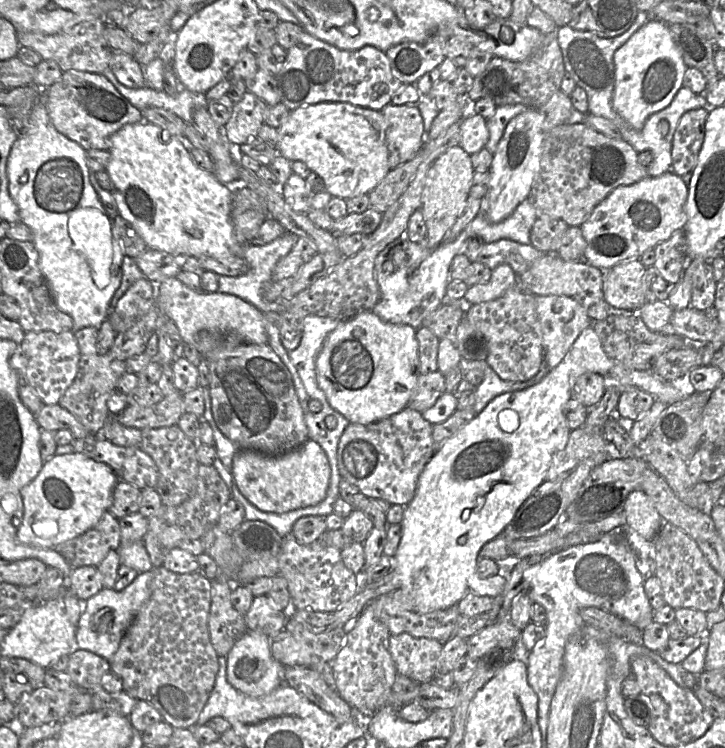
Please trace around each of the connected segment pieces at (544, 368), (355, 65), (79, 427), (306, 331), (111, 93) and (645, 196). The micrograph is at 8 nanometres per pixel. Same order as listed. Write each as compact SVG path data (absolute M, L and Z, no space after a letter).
M543 360L538 373L531 379L523 382L509 382L502 380L485 361L467 362L465 366L460 365L460 367L462 367L463 371L465 368L475 368L484 372L482 383L475 387L475 404L472 407L472 411L476 415L496 396L529 388L539 383L550 370L547 363Z
M302 31L298 42L287 50L283 67L276 76L280 99L290 110L321 102L347 102L381 111L403 85L391 70L385 52L373 46L341 50Z
M59 404L44 405L34 415L41 430L52 432L68 430L76 440L83 439L91 434L75 415Z
M308 315L303 319L303 334L299 346L289 351L289 357L303 381L311 399L327 403L326 395L319 387L316 376L316 359L328 335L343 321L335 318Z
M70 69L62 72L58 81L41 88L49 121L53 128L68 139L78 143L85 151L109 150L109 139L126 124L144 121L138 108L132 105L104 76L83 70Z
M672 171L617 187L580 226L587 244L583 260L608 271L618 263L638 259L648 249L669 239L676 230L684 228L688 220L685 211L688 193L688 183Z

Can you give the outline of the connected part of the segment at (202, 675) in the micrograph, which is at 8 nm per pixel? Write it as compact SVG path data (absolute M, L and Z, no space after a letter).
M163 566L153 568L152 591L148 601L138 612L128 629L126 630L117 651L110 661L110 670L122 680L122 691L131 697L150 703L162 716L162 720L176 728L191 728L196 725L199 715L207 703L214 688L216 676L219 671L218 654L210 641L208 629L208 616L211 603L212 580L204 576L200 571L179 574L166 569Z

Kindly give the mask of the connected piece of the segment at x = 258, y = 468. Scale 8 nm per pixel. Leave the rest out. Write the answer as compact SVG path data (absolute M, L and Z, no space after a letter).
M308 439L298 448L279 456L238 450L233 457L231 473L240 493L255 507L265 512L285 513L313 506L325 498L331 466L323 448Z

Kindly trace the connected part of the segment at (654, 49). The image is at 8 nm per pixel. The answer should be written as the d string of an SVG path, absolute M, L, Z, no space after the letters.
M650 18L613 56L615 87L612 105L616 112L634 129L641 130L654 113L670 105L683 86L688 68L668 24Z

